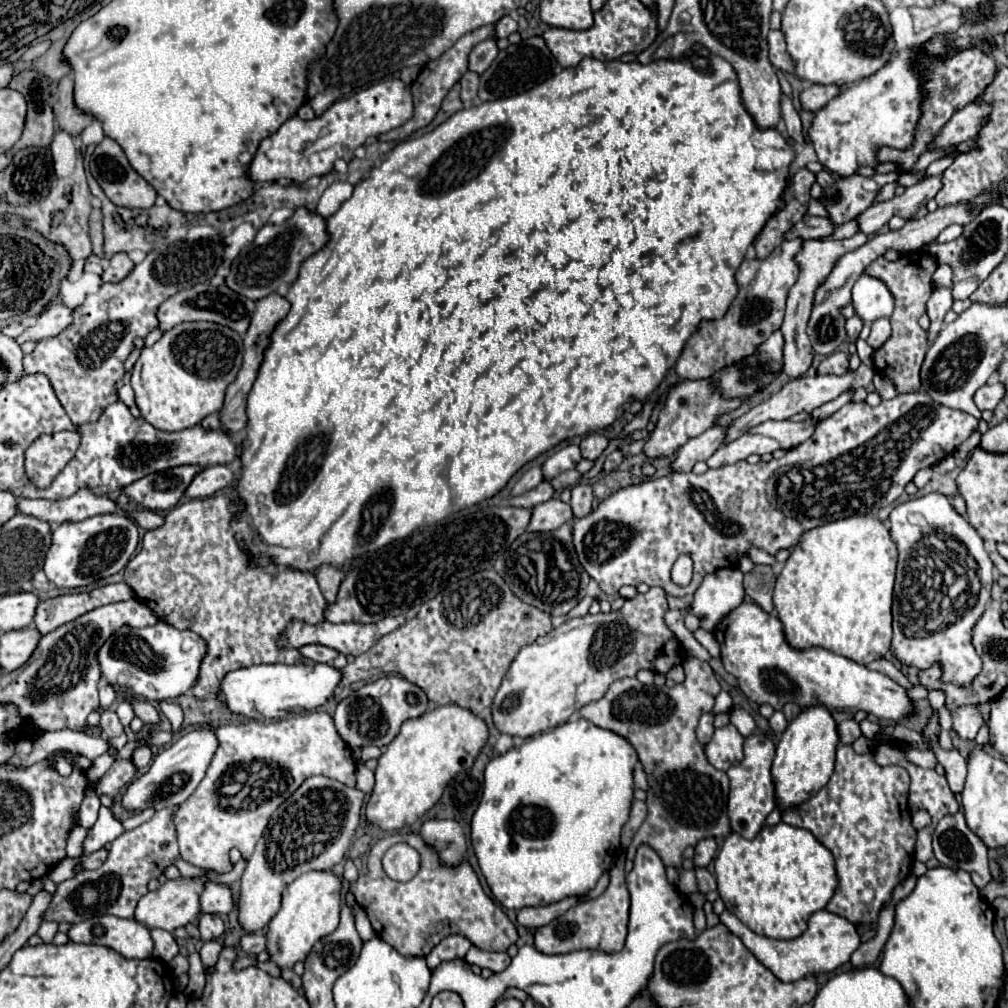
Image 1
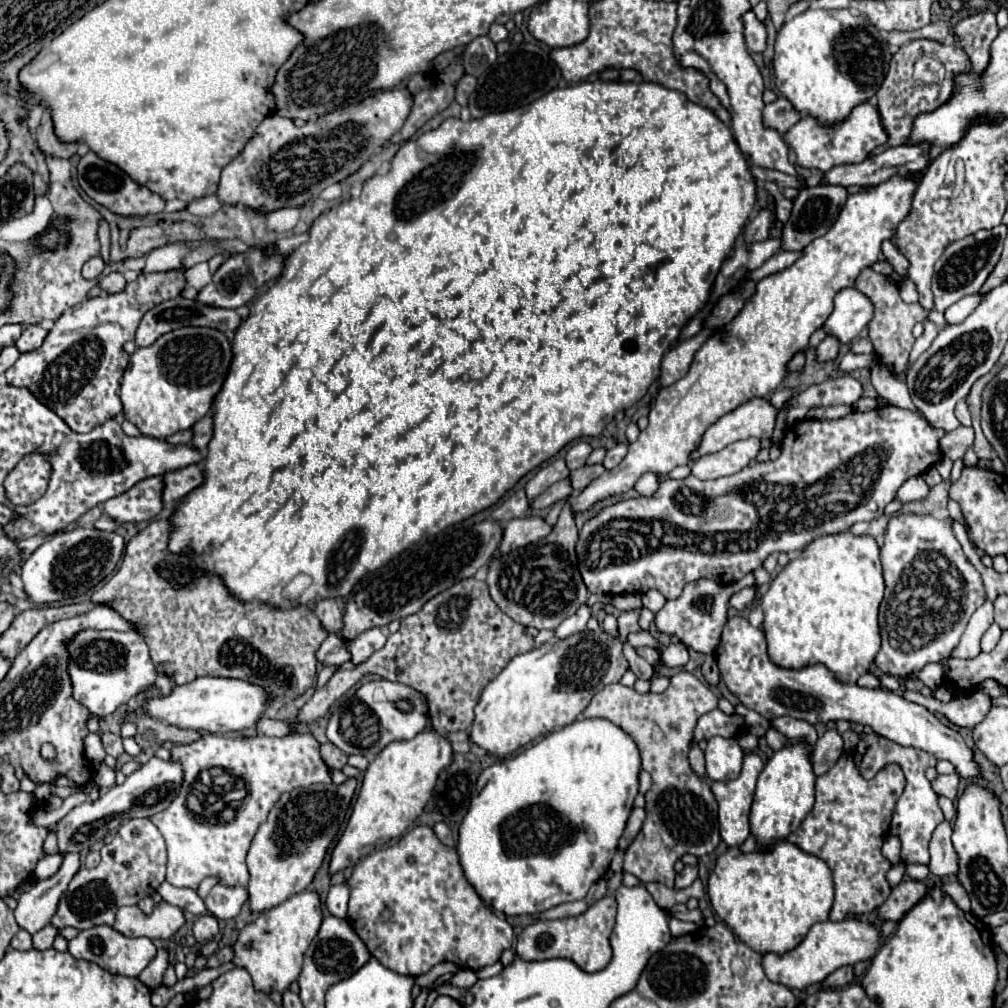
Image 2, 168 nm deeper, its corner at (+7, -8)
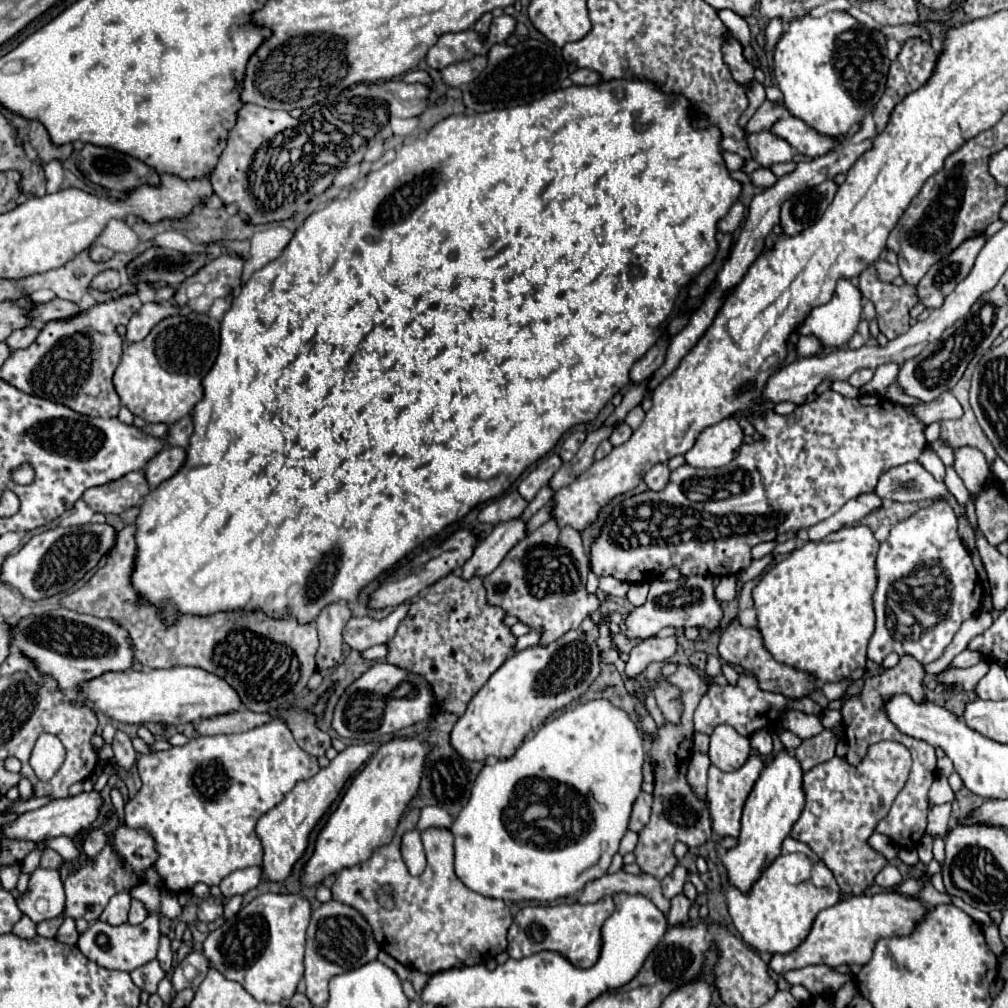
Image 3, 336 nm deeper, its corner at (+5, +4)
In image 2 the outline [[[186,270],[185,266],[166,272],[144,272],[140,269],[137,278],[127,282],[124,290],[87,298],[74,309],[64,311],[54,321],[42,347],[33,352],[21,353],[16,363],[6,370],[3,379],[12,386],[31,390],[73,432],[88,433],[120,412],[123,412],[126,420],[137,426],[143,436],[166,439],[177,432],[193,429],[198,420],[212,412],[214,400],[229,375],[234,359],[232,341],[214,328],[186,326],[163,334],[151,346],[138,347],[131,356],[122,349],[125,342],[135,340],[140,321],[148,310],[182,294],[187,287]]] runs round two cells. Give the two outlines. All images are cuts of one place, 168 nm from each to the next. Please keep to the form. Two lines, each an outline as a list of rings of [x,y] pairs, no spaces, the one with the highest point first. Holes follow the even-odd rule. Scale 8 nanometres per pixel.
[[[185,266],[166,272],[144,272],[140,269],[137,278],[133,282],[127,282],[124,290],[87,298],[74,309],[64,311],[62,316],[54,321],[42,347],[33,352],[21,353],[16,363],[6,370],[3,379],[12,386],[31,390],[32,394],[62,418],[73,432],[88,433],[109,418],[115,418],[123,410],[119,390],[121,378],[130,362],[130,355],[124,352],[122,346],[129,340],[135,340],[140,321],[148,310],[182,294],[187,287],[186,270]]]
[[[186,326],[163,334],[151,346],[138,347],[130,356],[119,390],[126,420],[137,426],[143,436],[158,439],[166,439],[177,432],[193,429],[198,420],[212,412],[214,400],[221,392],[233,364],[233,344],[224,335],[214,328]]]

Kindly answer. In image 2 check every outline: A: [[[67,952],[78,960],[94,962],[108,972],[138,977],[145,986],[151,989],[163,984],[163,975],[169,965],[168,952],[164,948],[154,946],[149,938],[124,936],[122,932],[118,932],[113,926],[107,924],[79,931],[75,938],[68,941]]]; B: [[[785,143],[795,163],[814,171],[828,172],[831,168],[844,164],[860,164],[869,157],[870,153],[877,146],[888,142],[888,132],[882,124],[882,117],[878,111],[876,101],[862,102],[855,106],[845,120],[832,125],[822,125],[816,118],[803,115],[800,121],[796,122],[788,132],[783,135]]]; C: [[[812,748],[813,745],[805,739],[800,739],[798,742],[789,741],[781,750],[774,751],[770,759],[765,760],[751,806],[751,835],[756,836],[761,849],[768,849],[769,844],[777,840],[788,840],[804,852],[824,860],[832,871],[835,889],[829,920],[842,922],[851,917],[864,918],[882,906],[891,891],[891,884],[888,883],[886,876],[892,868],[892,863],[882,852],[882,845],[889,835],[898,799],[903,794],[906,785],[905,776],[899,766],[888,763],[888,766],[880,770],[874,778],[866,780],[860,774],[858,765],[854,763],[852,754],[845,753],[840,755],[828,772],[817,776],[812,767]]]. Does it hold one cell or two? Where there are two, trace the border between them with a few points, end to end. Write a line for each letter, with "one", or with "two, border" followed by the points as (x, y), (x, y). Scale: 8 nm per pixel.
A: two, border (157, 948), (153, 957), (138, 976)
B: one
C: two, border (817, 776), (814, 784), (813, 806), (798, 826), (785, 839)

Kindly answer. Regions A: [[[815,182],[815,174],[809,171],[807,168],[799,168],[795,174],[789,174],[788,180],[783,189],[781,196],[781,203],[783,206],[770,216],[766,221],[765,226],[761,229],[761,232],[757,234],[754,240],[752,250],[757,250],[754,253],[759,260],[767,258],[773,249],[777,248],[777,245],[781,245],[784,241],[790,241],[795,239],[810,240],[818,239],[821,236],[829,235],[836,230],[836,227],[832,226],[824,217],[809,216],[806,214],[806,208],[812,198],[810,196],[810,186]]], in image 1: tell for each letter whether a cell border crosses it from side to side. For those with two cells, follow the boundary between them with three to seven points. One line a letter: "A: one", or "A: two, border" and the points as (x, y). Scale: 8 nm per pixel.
A: two, border (806, 214), (782, 236), (784, 240)

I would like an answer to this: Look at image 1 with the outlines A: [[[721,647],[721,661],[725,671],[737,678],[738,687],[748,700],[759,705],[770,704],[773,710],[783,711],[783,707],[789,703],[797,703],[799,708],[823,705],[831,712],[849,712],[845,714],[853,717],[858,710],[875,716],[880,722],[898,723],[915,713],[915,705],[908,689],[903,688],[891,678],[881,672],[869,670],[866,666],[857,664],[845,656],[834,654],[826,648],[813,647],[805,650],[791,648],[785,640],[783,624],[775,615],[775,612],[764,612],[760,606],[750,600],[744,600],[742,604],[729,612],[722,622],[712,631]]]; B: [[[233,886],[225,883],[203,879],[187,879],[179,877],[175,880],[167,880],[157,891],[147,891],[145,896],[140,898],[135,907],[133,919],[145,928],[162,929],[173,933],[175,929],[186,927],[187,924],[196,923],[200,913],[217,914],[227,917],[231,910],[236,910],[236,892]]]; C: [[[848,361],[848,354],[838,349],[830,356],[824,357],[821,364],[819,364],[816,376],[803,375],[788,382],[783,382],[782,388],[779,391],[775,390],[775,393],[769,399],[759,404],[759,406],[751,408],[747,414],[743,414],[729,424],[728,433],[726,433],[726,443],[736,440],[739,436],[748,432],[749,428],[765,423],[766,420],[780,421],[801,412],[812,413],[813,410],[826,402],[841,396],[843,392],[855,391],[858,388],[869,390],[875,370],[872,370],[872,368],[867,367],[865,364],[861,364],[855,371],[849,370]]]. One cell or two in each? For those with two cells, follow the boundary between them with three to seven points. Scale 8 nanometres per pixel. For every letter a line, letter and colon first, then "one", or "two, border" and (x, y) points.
A: one
B: two, border (206, 881), (199, 896), (200, 912)
C: two, border (847, 370), (840, 374), (818, 374)

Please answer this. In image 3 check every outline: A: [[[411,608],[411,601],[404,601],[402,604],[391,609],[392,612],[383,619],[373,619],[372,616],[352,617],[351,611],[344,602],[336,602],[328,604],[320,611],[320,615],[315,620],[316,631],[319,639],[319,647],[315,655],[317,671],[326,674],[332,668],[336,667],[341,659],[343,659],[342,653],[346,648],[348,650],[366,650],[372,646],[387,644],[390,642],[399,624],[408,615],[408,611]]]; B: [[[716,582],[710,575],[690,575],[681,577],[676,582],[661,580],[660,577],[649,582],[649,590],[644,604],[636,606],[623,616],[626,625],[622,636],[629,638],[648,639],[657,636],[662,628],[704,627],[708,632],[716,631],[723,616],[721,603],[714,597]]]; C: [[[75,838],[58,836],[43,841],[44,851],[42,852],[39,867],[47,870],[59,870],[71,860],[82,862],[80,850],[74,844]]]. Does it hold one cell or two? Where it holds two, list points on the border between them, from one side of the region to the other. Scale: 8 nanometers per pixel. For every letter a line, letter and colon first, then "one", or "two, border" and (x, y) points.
A: two, border (351, 616), (342, 629), (342, 639), (345, 645)
B: one
C: two, border (45, 849), (53, 849), (66, 863)

